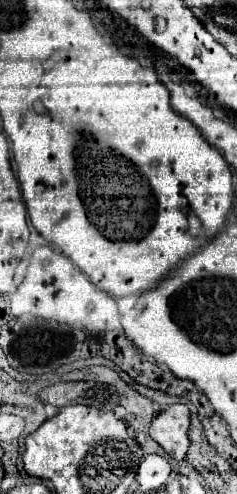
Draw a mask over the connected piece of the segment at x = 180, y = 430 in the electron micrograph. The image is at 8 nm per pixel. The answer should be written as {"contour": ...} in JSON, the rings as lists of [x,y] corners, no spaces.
{"contour":[[[172,404],[168,410],[162,410],[150,424],[150,436],[170,454],[174,460],[184,460],[190,440],[190,410],[184,404]]]}

